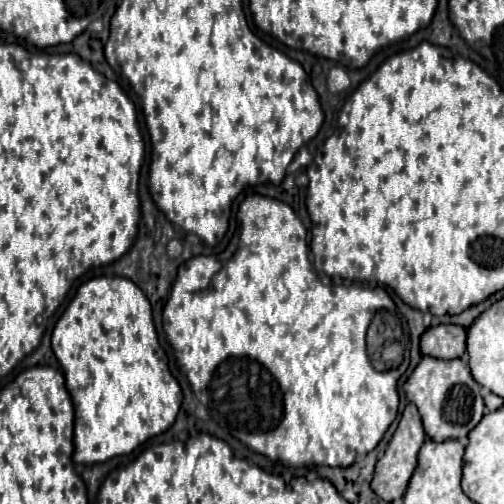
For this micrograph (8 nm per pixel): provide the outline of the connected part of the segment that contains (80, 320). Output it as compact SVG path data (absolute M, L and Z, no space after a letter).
M102 276L102 278L92 278L92 280L84 282L78 288L72 302L68 304L68 308L64 310L64 314L60 316L60 320L56 322L56 328L52 332L52 350L54 350L54 354L56 354L56 358L62 366L62 372L66 376L66 388L68 388L68 392L72 396L72 402L74 402L76 418L74 418L74 456L72 458L74 458L76 464L100 464L100 462L106 462L114 456L126 456L126 454L134 452L140 444L144 444L148 438L166 432L176 422L176 416L178 416L180 406L182 406L182 390L180 390L176 378L168 370L168 358L166 358L166 354L164 354L164 350L158 342L156 328L154 328L154 322L152 322L150 302L144 296L144 292L132 280L128 280L128 278L104 278Z

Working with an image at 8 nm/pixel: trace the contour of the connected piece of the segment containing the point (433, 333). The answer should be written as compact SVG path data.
M454 324L432 326L424 332L420 350L424 356L454 360L466 352L466 328Z

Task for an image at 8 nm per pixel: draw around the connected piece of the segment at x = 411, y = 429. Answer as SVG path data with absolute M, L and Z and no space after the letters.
M408 404L402 418L400 418L400 424L388 444L388 450L386 454L378 460L376 464L376 472L374 472L374 480L372 480L372 490L386 502L394 502L394 500L402 500L406 490L408 490L408 484L410 484L410 478L418 466L418 450L422 448L426 440L426 434L424 434L424 428L422 428L422 420L420 420L420 414L416 410L414 404Z

